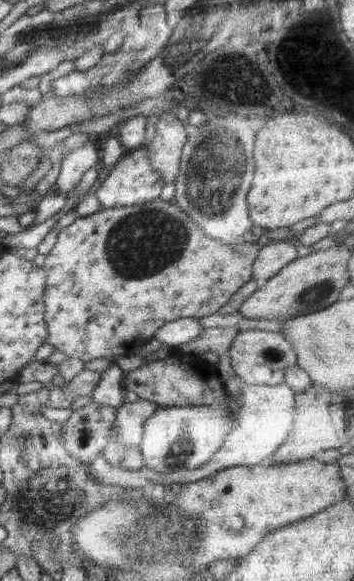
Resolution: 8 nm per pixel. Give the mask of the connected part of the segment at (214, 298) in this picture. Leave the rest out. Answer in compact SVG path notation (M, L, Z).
M160 198L151 202L133 204L128 207L101 208L91 215L79 217L72 222L69 227L63 228L57 234L57 243L49 254L45 256L45 267L47 280L44 285L43 304L45 304L45 324L48 330L46 343L51 344L54 350L60 350L67 357L75 357L83 362L105 357L121 357L135 354L134 351L144 343L153 338L158 328L172 320L181 318L195 318L200 320L219 311L221 307L227 305L229 300L244 284L253 280L252 266L257 258L260 247L257 242L252 243L239 240L235 244L223 244L219 240L213 240L205 236L199 226L189 218L178 204L173 206Z

